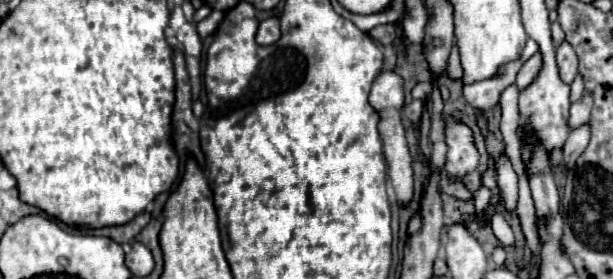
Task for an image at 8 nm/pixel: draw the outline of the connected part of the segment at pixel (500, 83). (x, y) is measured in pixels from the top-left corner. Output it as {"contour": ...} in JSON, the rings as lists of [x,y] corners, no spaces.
{"contour":[[[528,38],[522,56],[516,62],[510,62],[508,66],[504,66],[504,70],[496,78],[490,78],[490,80],[484,80],[484,82],[476,82],[476,84],[470,84],[470,86],[464,86],[464,98],[466,98],[466,102],[472,108],[478,108],[478,110],[490,110],[490,108],[498,106],[500,94],[508,86],[514,84],[514,78],[516,78],[516,74],[518,74],[518,70],[522,66],[522,62],[526,62],[536,52],[538,52],[538,44],[532,38]]]}

